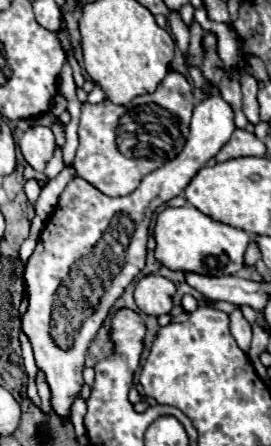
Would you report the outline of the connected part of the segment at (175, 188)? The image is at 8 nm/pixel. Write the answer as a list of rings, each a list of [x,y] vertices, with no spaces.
[[[210,96],[194,108],[184,150],[162,168],[150,172],[130,196],[110,198],[78,176],[60,194],[58,206],[26,262],[28,308],[22,314],[20,328],[32,344],[36,366],[46,374],[50,402],[62,422],[70,420],[70,406],[80,396],[84,356],[90,342],[110,314],[112,302],[122,296],[126,286],[145,267],[152,214],[160,204],[184,192],[194,174],[220,152],[234,130],[234,108],[220,96]]]

